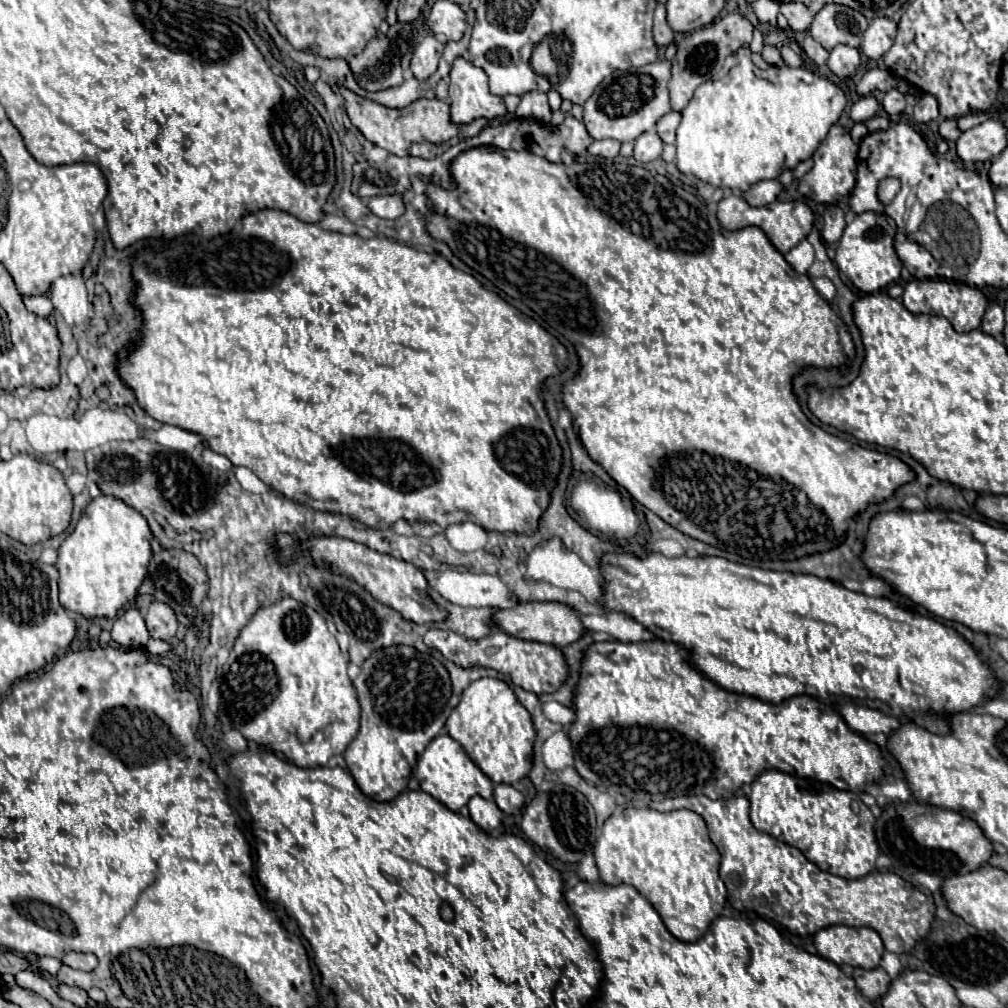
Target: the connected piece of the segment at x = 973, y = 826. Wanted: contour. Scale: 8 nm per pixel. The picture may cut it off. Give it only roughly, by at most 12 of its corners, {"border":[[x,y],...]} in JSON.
{"border":[[887,805],[877,845],[907,873],[965,875],[993,853],[957,811]]}

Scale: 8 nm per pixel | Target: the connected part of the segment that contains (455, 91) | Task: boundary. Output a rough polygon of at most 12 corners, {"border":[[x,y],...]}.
{"border":[[457,57],[449,75],[453,123],[505,115],[487,75]]}

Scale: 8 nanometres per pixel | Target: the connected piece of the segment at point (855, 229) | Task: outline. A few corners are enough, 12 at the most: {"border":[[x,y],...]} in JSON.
{"border":[[857,215],[837,247],[839,271],[859,291],[899,281],[895,221]]}

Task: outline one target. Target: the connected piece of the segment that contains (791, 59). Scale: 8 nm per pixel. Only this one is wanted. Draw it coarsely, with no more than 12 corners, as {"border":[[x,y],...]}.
{"border":[[791,47],[781,49],[789,67],[801,67],[801,59]]}

